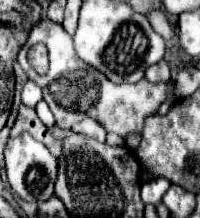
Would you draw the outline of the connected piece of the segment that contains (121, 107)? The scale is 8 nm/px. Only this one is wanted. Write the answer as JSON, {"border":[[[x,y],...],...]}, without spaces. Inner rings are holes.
{"border":[[[41,18],[33,26],[25,46],[21,48],[21,52],[17,56],[17,60],[19,60],[21,68],[25,70],[25,74],[41,86],[43,100],[49,104],[49,108],[57,120],[57,126],[65,128],[65,130],[69,130],[83,116],[93,116],[95,120],[99,120],[105,126],[107,132],[117,132],[121,136],[127,136],[129,132],[141,132],[143,120],[151,114],[157,114],[159,106],[165,100],[175,98],[171,82],[151,84],[145,78],[139,80],[137,84],[113,84],[113,82],[109,82],[99,70],[95,70],[93,66],[87,66],[87,62],[83,62],[75,54],[73,38],[63,30],[63,26],[55,24],[47,18]],[[37,42],[43,42],[49,50],[51,68],[49,68],[47,76],[39,76],[27,60],[27,50]]]}

